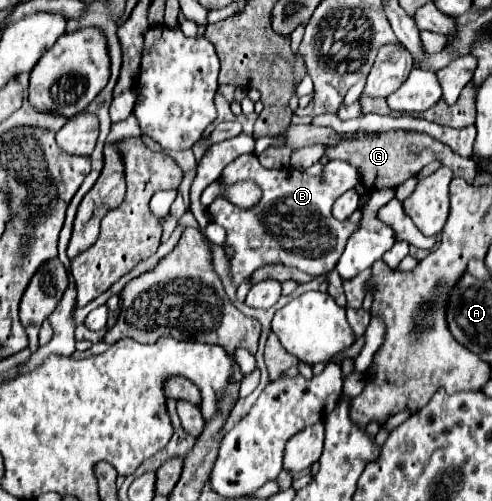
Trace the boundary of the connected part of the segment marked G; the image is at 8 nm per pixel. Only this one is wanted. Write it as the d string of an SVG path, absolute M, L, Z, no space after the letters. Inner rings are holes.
M358 130L354 138L342 138L338 140L338 144L328 146L326 156L330 160L338 158L350 162L358 170L360 182L368 192L382 188L396 188L402 182L406 182L410 176L416 176L430 162L442 162L450 166L454 176L464 178L470 184L476 178L476 164L472 158L462 158L456 152L452 152L446 144L426 134L410 132L410 130L390 130L390 132L374 132L374 134L366 134L364 130Z

